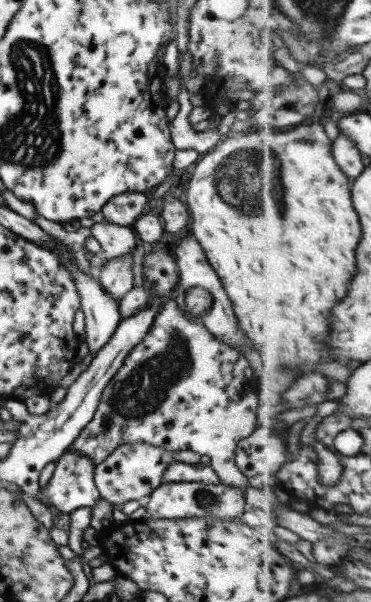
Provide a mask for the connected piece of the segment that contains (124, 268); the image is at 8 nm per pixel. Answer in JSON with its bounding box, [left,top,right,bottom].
[96,250,133,300]

